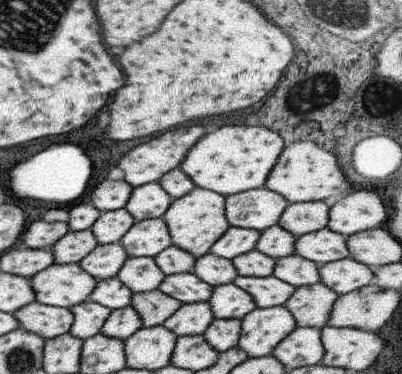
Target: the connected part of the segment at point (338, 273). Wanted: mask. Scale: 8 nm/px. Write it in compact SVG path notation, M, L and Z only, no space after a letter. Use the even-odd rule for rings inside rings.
M351 259L325 263L323 267L319 267L319 277L323 285L327 285L331 291L339 295L359 289L363 285L369 285L369 281L373 279L371 271L365 265L351 261Z

